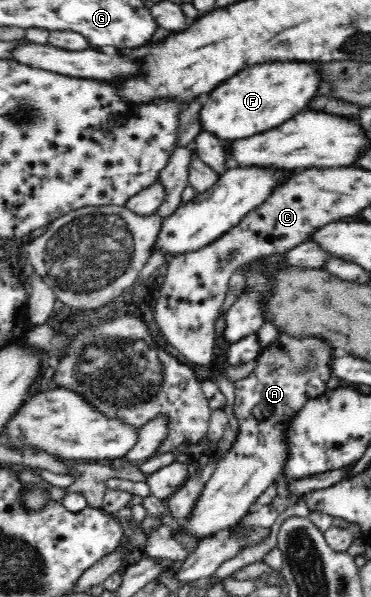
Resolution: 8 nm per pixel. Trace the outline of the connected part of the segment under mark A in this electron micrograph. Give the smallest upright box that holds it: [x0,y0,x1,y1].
[181,331,333,540]

